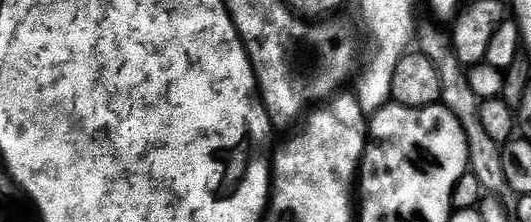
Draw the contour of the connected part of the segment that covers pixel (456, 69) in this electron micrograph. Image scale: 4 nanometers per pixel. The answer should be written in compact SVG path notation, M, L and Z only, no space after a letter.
M419 24L416 29L416 49L428 59L432 59L432 63L436 63L436 71L440 74L441 104L445 105L448 111L452 111L452 115L456 115L456 119L466 136L468 155L470 156L469 172L476 175L487 194L509 194L508 179L504 179L502 146L496 143L496 139L488 136L488 131L484 131L484 127L480 123L482 102L479 101L476 91L472 91L472 83L467 70L460 63L460 59L456 59L456 51L450 42L449 32L443 31L441 33L434 25Z

